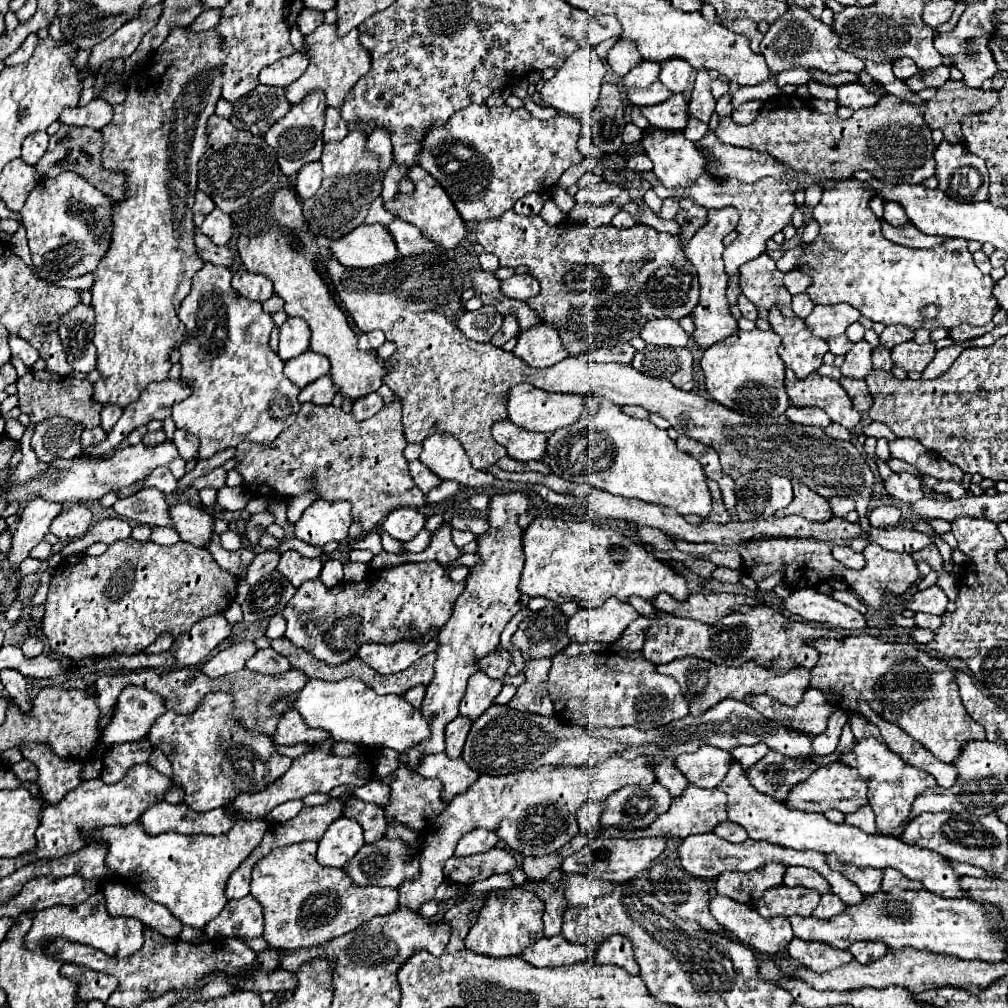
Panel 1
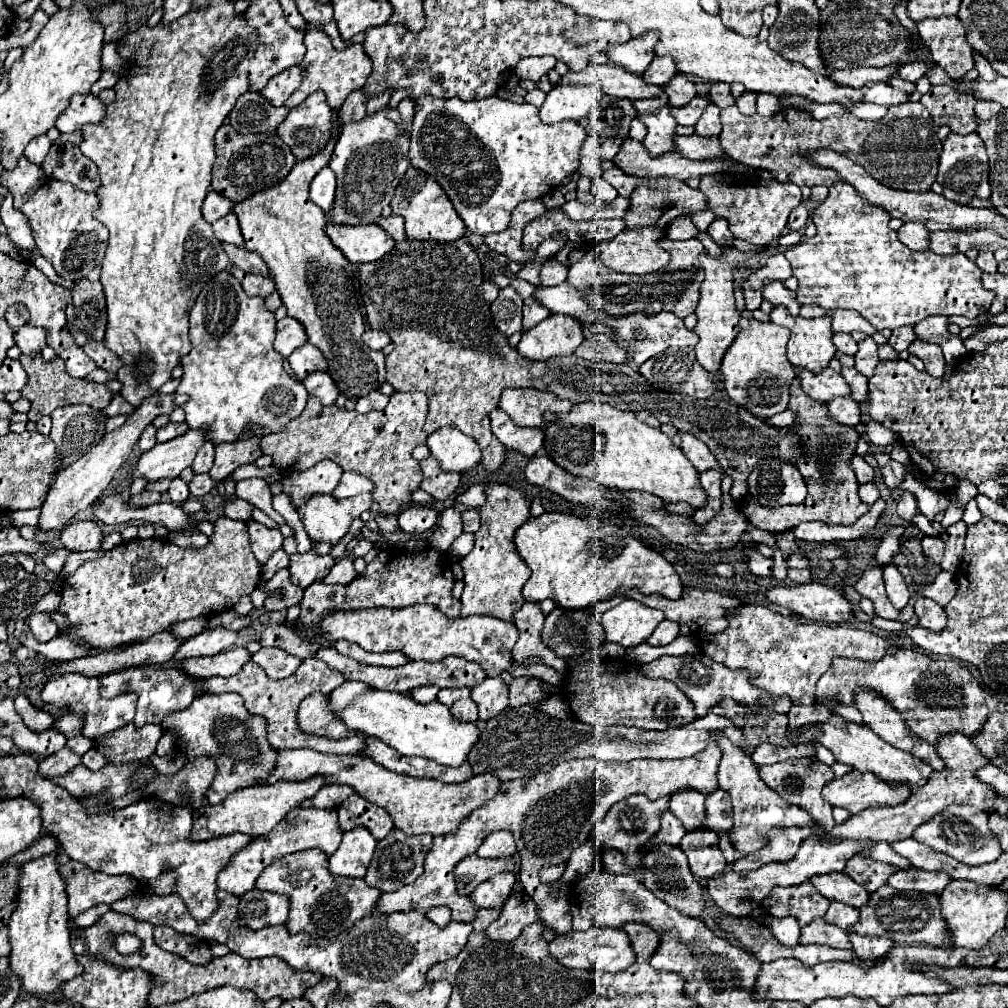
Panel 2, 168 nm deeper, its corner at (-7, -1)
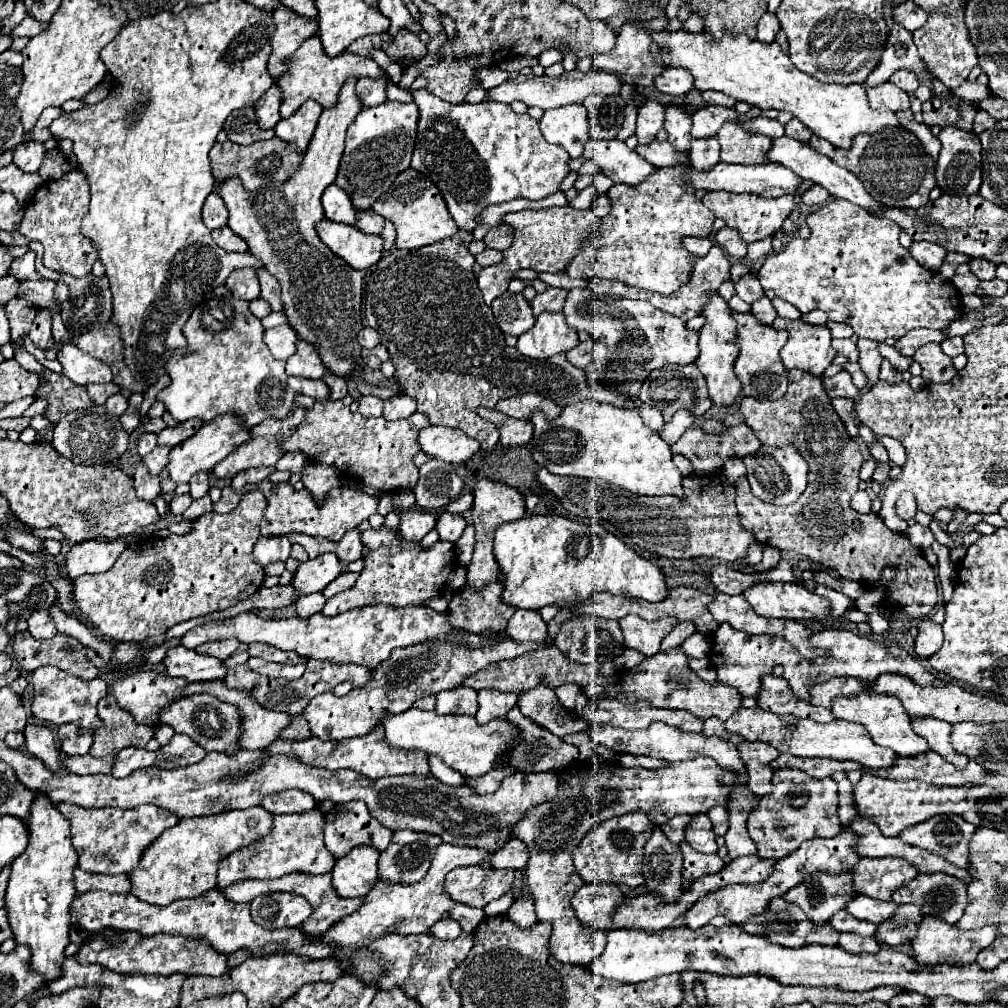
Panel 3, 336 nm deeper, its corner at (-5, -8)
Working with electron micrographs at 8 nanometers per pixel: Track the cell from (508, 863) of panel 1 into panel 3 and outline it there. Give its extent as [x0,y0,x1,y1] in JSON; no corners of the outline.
[445,866,515,908]

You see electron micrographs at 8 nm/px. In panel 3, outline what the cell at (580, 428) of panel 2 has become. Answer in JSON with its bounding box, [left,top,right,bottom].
[531,400,683,498]

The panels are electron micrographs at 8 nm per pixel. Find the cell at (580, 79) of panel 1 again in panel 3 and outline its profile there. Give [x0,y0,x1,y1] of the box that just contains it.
[539,104,589,158]

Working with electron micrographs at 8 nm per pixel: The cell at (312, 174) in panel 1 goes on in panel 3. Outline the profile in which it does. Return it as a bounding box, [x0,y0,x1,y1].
[321,184,355,224]

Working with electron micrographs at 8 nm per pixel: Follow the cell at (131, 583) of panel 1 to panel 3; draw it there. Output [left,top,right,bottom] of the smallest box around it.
[73,492,265,642]

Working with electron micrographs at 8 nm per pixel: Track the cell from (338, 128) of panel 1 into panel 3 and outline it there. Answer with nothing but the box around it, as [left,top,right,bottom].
[355,78,387,108]

